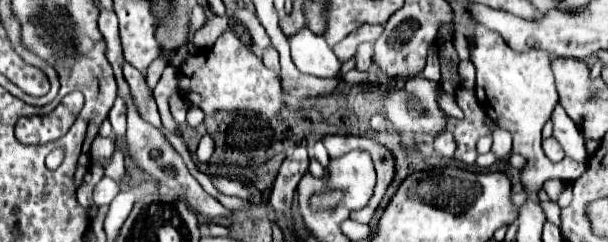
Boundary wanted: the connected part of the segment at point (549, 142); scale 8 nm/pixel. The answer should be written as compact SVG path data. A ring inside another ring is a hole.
M546 138L546 140L542 142L542 148L544 148L544 154L546 154L552 162L560 162L560 160L564 158L564 150L562 150L562 146L558 144L558 140L554 140L554 138Z

